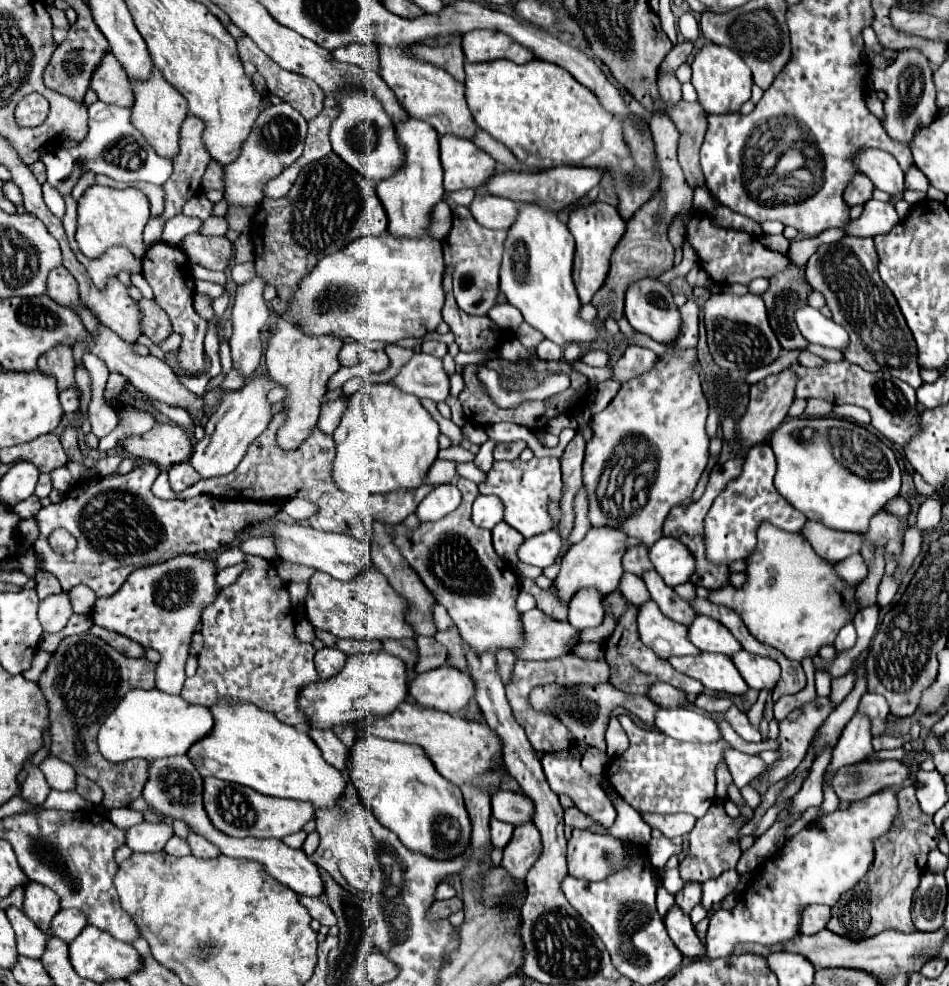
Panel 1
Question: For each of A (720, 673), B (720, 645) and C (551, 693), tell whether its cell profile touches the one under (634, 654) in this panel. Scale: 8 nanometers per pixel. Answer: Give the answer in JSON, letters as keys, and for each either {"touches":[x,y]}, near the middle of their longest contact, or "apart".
{"A":{"touches":[687,676]},"B":"apart","C":{"touches":[626,691]}}

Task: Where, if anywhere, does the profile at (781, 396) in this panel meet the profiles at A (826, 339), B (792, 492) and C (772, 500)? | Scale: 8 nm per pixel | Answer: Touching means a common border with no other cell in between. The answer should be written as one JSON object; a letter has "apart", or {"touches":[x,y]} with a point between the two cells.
{"A":"apart","B":{"touches":[777,426]},"C":{"touches":[756,444]}}

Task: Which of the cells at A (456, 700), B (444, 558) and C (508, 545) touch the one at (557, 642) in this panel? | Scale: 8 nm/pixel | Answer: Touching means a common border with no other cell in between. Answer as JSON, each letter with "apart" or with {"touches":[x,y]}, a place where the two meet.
{"A":"apart","B":{"touches":[523,632]},"C":"apart"}

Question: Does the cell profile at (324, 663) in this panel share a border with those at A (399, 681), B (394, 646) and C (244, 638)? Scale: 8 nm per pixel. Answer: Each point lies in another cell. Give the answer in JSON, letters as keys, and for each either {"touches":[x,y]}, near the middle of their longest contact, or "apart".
{"A":{"touches":[336,673]},"B":"apart","C":{"touches":[315,666]}}

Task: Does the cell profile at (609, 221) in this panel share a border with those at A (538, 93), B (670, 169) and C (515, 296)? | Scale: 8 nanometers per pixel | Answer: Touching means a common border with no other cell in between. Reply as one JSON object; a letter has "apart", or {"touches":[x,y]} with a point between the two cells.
{"A":{"touches":[620,214]},"B":{"touches":[610,262]},"C":{"touches":[572,264]}}

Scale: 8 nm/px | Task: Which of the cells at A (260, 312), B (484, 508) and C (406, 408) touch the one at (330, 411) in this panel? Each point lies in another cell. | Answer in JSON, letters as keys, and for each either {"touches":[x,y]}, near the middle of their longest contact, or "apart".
{"A":"apart","B":"apart","C":{"touches":[341,416]}}

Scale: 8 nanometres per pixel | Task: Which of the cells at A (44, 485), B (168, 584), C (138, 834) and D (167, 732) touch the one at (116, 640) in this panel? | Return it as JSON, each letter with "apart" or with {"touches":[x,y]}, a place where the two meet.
{"A":"apart","B":{"touches":[120,634]},"C":"apart","D":"apart"}

